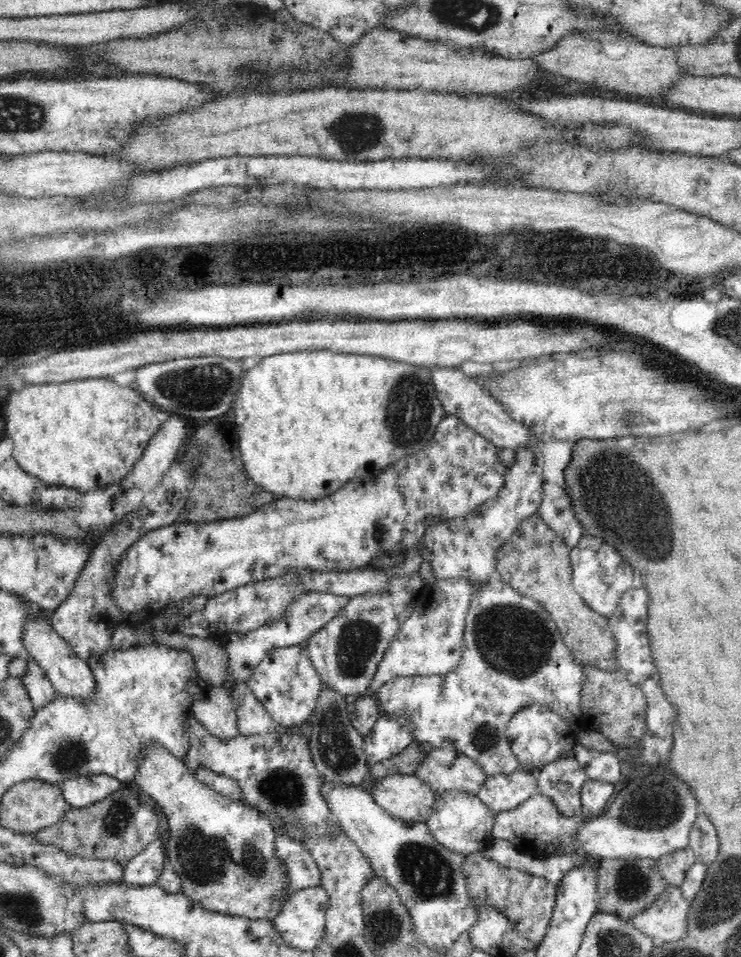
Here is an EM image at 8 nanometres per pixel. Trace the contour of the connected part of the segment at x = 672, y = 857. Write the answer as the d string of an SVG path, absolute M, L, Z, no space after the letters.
M692 847L664 854L657 859L657 868L672 885L680 887L686 880L687 872L698 862Z

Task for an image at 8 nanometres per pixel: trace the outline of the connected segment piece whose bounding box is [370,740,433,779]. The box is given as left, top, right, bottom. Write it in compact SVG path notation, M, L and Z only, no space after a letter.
M413 740L400 754L371 766L372 778L382 779L394 774L414 775L416 766L432 749L433 746L429 743Z

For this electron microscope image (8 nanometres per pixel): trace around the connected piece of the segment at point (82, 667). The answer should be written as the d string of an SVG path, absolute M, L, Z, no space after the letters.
M29 605L30 611L24 618L22 630L20 630L20 643L29 660L34 661L52 681L56 690L62 696L83 696L92 694L94 687L94 677L92 671L74 647L54 628L51 612L43 610L37 606Z

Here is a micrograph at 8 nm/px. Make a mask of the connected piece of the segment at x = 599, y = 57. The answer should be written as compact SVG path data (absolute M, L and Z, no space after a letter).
M568 30L560 36L560 40L556 40L556 44L552 48L548 48L540 54L532 54L530 59L537 64L542 72L551 76L562 75L572 80L595 85L614 96L630 97L632 94L656 96L662 90L666 90L681 75L671 47L650 46L637 41L632 36L614 30Z

